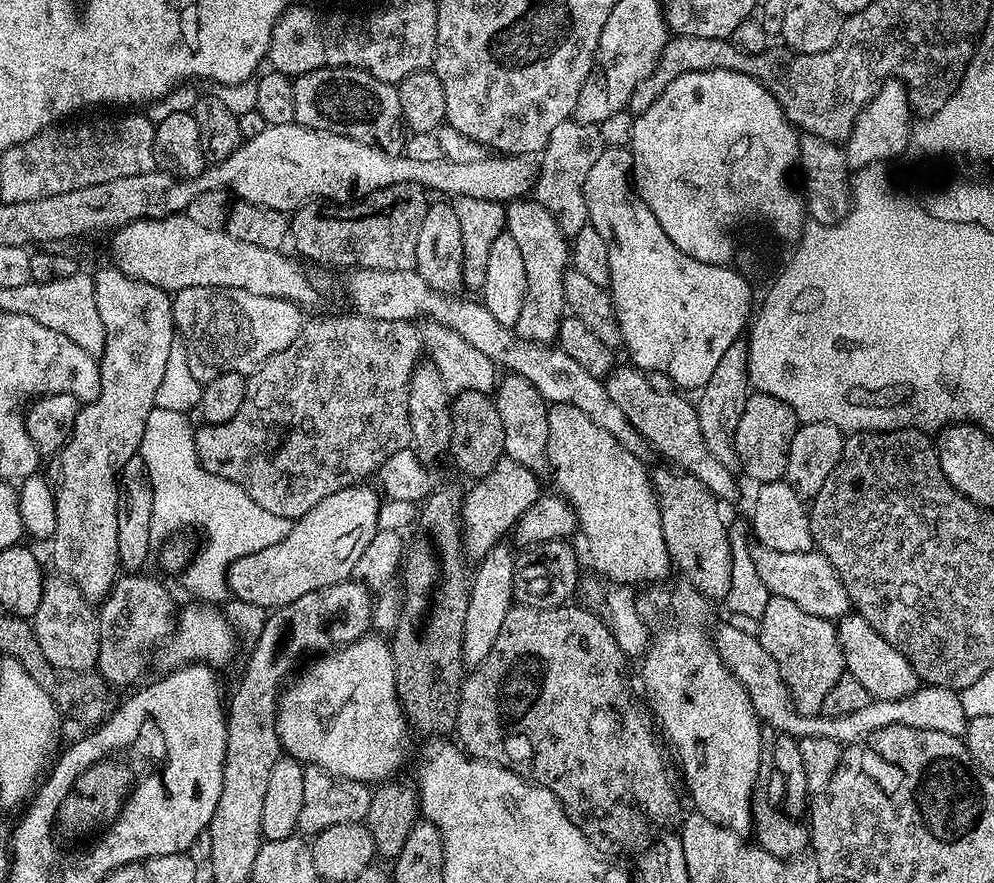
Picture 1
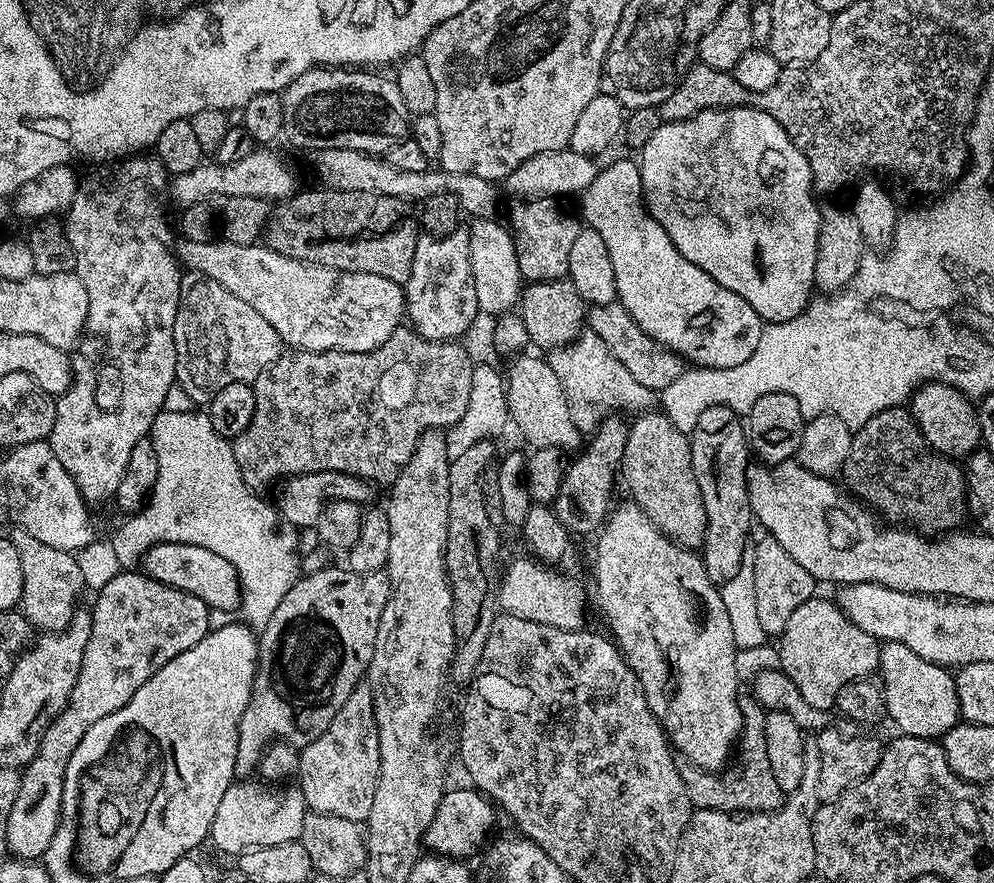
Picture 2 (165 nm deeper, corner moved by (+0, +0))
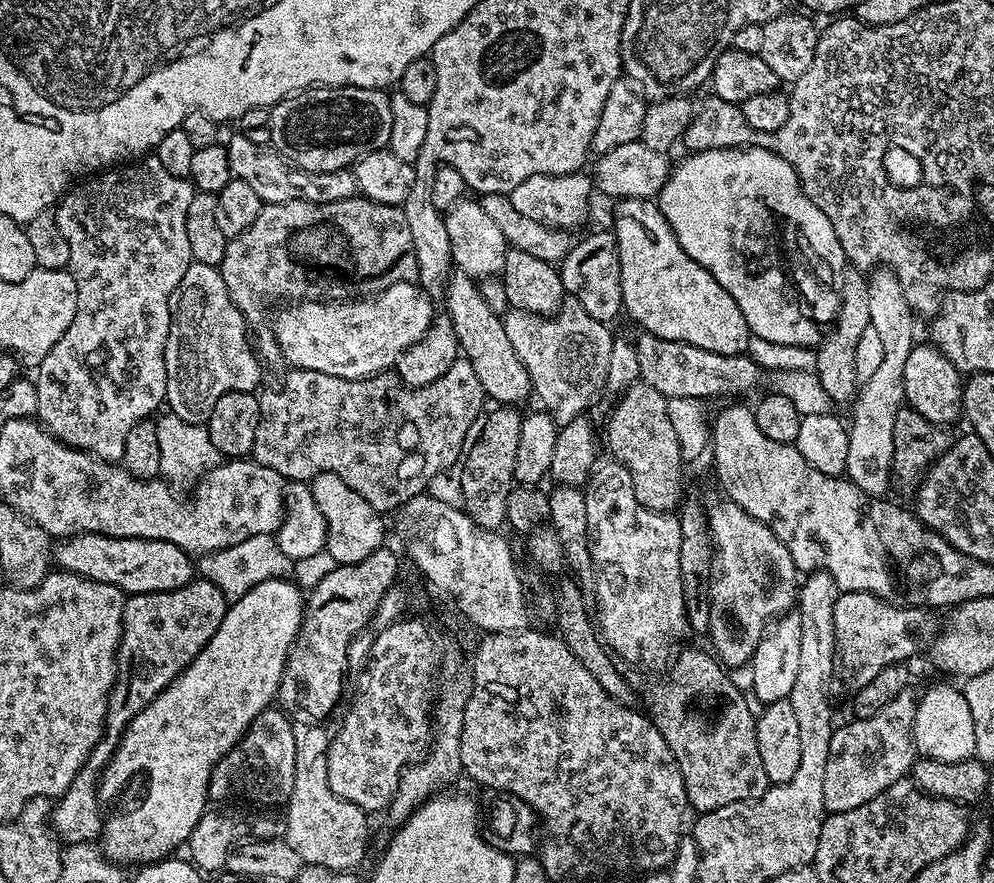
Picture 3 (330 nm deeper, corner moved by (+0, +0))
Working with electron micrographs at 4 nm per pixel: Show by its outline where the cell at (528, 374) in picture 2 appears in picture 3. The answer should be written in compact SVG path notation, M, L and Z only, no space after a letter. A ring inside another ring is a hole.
M453 271L442 300L448 303L446 315L452 320L463 359L474 366L474 374L478 374L478 382L482 382L485 397L489 401L496 400L492 402L500 406L523 405L523 400L533 395L528 371L526 366L522 366L518 354L514 354L510 338L506 338L503 319L497 312L490 310L490 306L486 306L486 298L482 298L479 283L464 272Z

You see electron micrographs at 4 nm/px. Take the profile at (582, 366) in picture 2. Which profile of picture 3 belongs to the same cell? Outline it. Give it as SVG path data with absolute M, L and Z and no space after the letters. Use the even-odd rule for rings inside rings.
M571 298L565 299L553 316L535 316L514 308L503 313L502 319L514 354L526 366L535 399L544 403L543 411L549 412L557 425L585 415L592 399L604 392L613 329L598 322L598 318L590 318L582 310L582 302Z

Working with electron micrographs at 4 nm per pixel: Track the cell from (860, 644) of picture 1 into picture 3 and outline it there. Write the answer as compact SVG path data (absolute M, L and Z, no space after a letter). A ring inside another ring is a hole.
M936 684L924 693L919 693L914 714L912 740L917 753L925 760L938 762L962 762L976 755L973 715L969 703L959 687Z

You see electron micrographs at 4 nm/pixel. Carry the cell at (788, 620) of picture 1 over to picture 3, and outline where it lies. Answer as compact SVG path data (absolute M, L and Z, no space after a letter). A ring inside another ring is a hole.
M840 592L834 606L834 634L836 635L836 651L842 657L845 686L849 690L861 688L881 670L886 670L886 666L908 662L908 659L916 652L916 636L912 632L918 631L923 626L924 615L926 612L923 607L889 604L887 600L869 592Z

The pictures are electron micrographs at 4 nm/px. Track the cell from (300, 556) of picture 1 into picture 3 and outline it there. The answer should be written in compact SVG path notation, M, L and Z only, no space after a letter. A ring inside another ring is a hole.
M83 532L61 539L55 545L54 564L57 569L85 576L94 582L118 586L126 594L169 592L191 584L194 579L194 560L189 553L174 546L174 542L146 538L118 538Z

